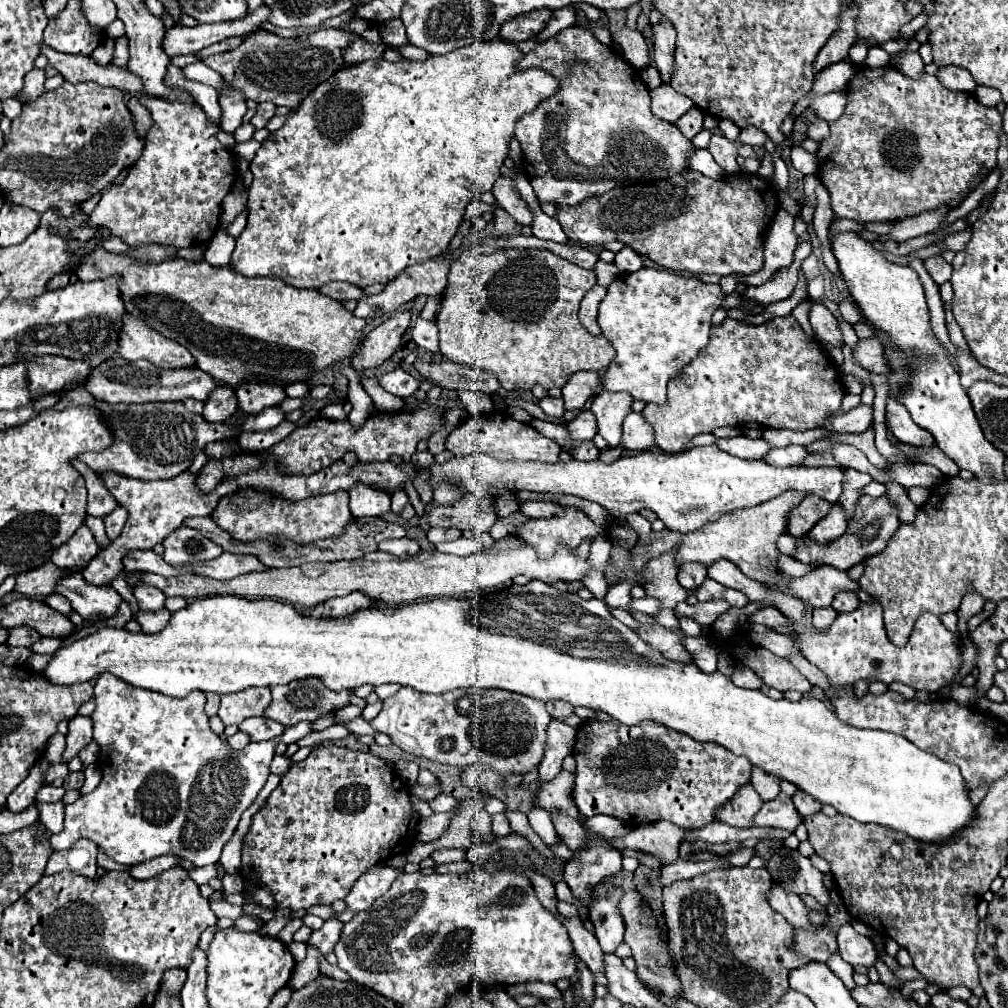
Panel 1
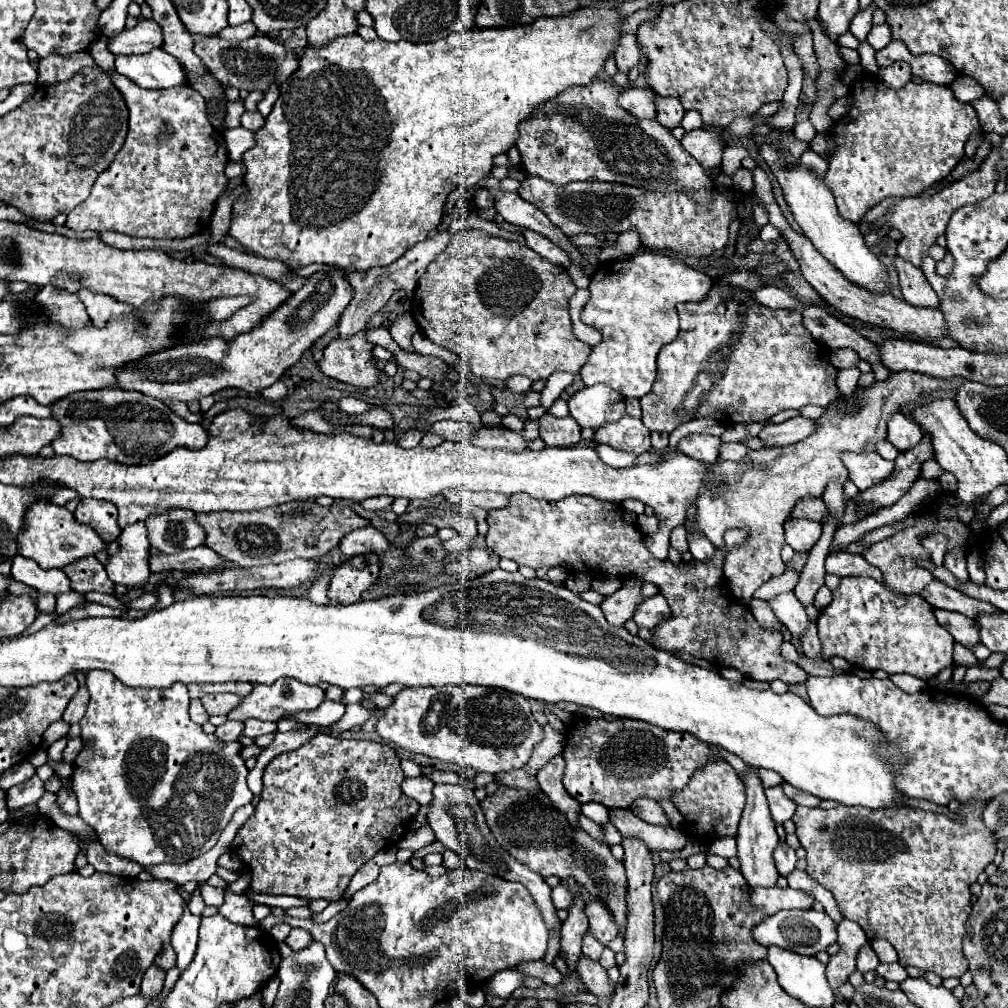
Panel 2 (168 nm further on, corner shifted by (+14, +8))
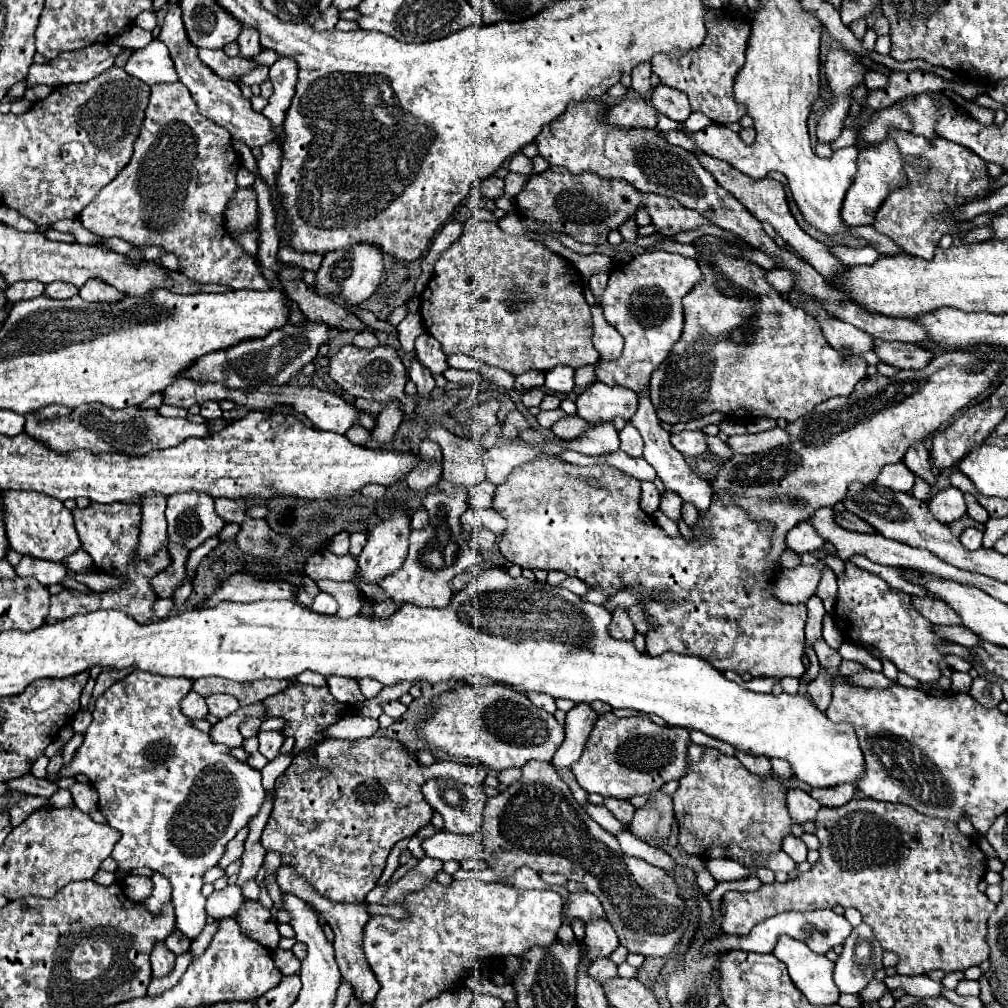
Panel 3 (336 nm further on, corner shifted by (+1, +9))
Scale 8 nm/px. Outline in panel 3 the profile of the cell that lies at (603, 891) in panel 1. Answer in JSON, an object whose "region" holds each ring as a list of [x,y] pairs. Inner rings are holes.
{"region":[[[601,958],[601,960],[593,962],[587,972],[591,978],[595,978],[603,986],[607,980],[617,976],[617,966],[613,962],[609,962],[609,958]]]}

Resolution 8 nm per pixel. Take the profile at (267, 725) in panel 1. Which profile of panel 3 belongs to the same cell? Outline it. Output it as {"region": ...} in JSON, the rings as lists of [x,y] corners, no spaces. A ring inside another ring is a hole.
{"region":[[[261,732],[257,734],[257,738],[259,738],[259,752],[267,760],[273,760],[279,754],[279,748],[283,746],[283,740],[285,740],[281,738],[281,732]]]}

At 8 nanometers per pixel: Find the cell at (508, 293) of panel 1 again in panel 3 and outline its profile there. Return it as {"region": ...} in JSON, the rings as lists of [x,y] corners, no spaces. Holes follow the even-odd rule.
{"region":[[[467,222],[459,242],[437,260],[433,278],[419,300],[423,326],[439,340],[447,356],[467,354],[515,376],[527,370],[547,372],[557,364],[571,368],[597,364],[597,350],[591,344],[591,310],[585,302],[583,280],[577,268],[531,236],[505,234],[497,222]]]}

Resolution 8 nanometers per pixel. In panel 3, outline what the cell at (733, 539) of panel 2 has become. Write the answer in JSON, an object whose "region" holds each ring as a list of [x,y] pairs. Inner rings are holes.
{"region":[[[555,456],[527,462],[495,488],[493,508],[509,522],[499,542],[499,552],[521,568],[563,570],[567,576],[583,580],[589,588],[603,588],[609,596],[623,588],[639,588],[643,592],[639,604],[649,622],[645,634],[645,652],[649,656],[663,652],[693,654],[705,658],[719,672],[731,670],[735,674],[751,674],[753,678],[801,678],[805,672],[801,656],[807,608],[805,604],[785,604],[773,596],[775,572],[767,568],[767,554],[775,524],[767,520],[757,522],[743,508],[713,498],[707,512],[699,514],[693,540],[687,542],[681,534],[675,538],[667,536],[649,514],[643,514],[639,496],[639,480],[607,464],[582,467]]]}

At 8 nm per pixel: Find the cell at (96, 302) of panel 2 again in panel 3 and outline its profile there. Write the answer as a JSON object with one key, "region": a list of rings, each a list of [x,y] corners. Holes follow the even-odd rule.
{"region":[[[91,278],[85,282],[85,286],[81,288],[79,296],[83,300],[89,300],[89,302],[109,302],[109,300],[121,300],[121,292],[117,292],[113,286],[97,280],[97,278]]]}

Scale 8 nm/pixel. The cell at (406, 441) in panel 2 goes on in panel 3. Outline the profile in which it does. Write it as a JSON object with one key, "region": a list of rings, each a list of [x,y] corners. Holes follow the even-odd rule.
{"region":[[[413,358],[413,360],[411,360],[409,378],[411,378],[411,380],[415,382],[415,386],[419,388],[419,396],[421,396],[421,398],[427,398],[429,392],[435,388],[435,380],[433,380],[431,372],[419,362],[419,358]]]}

